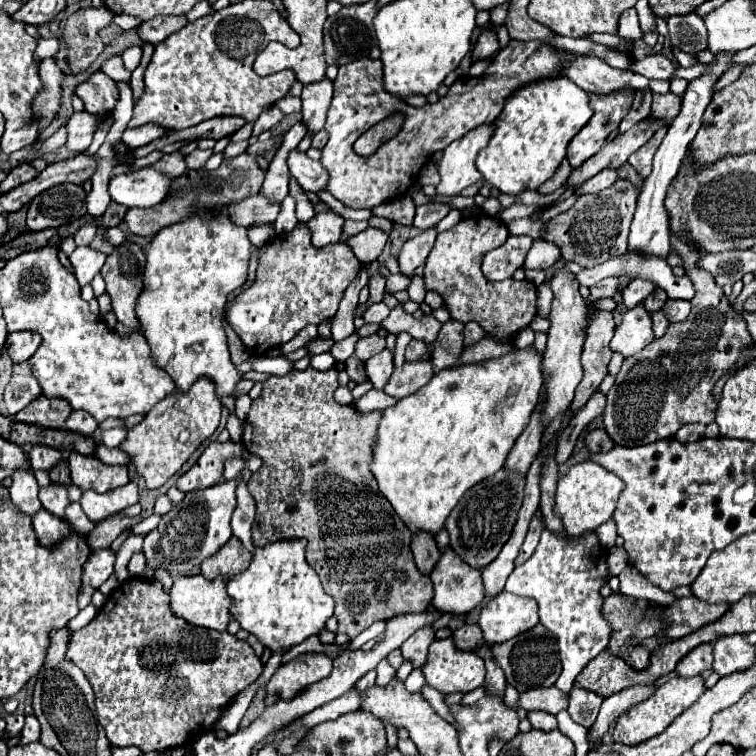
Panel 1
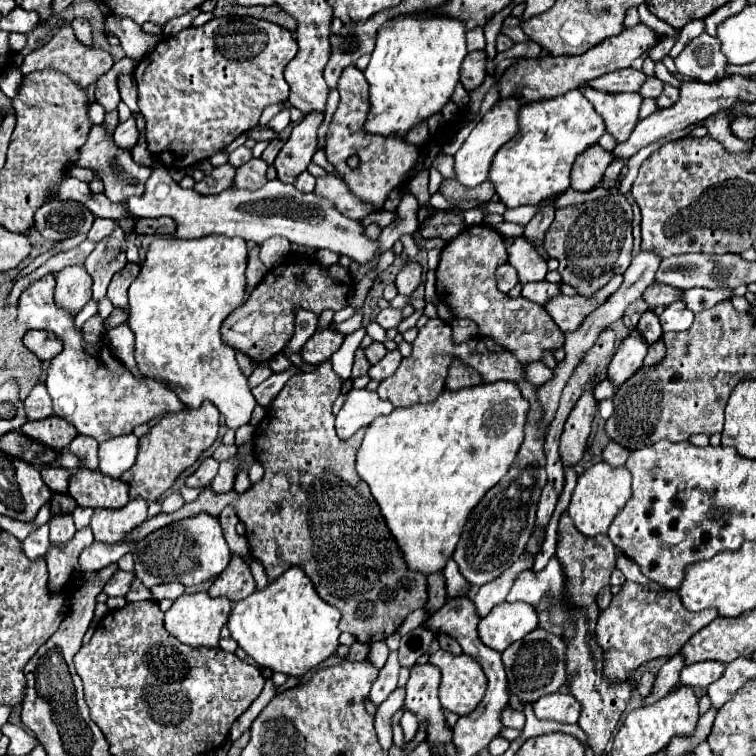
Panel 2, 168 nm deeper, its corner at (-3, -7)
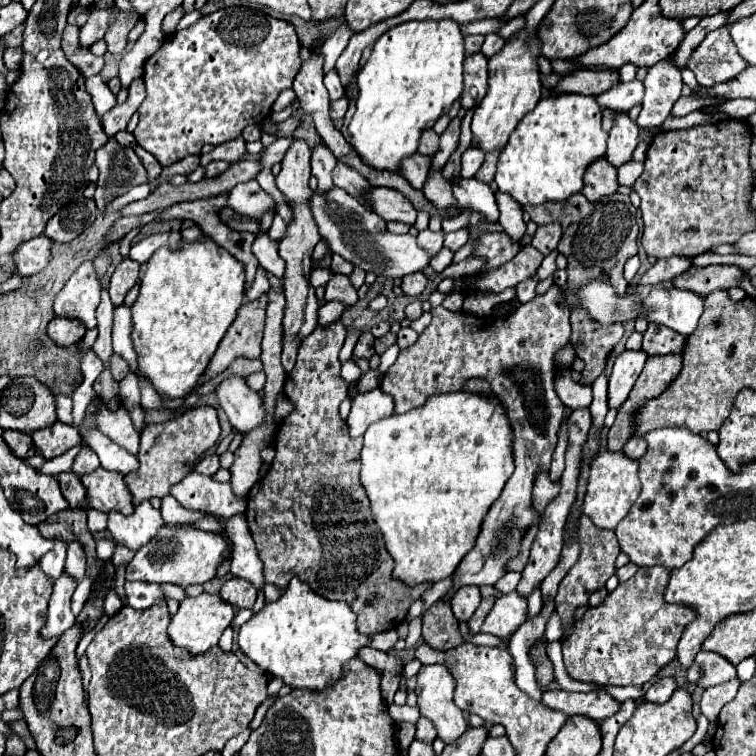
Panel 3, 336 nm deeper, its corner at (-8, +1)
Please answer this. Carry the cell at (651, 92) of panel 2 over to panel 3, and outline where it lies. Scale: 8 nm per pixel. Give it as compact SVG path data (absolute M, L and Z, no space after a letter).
M641 80L623 82L617 84L617 88L611 88L609 92L603 92L597 96L597 102L601 108L615 108L615 110L631 110L633 106L641 104L645 94L645 86Z

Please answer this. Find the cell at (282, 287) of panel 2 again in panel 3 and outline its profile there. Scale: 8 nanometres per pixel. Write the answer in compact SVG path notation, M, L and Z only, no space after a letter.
M265 292L261 298L247 302L239 308L237 318L229 326L227 334L223 336L209 364L209 372L205 372L205 380L223 372L237 356L247 356L247 358L261 356L261 338L263 338L267 304L269 304L269 298Z

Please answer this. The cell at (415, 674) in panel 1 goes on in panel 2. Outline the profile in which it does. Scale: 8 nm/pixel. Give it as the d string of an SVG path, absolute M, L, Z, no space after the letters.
M404 712L404 716L402 716L402 720L400 720L400 726L402 726L402 730L404 730L404 747L408 748L408 744L414 740L414 736L416 736L416 732L418 732L418 720L416 720L416 716L412 714L412 712Z

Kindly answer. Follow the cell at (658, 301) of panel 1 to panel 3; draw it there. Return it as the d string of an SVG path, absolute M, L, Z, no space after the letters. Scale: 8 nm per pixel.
M649 324L647 332L643 334L643 350L647 354L675 354L681 352L685 346L685 336L673 332L671 328Z

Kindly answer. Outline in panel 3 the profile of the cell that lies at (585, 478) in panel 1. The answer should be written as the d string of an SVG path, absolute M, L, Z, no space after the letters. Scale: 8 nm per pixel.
M599 452L591 462L591 476L583 502L583 514L587 514L597 528L615 530L615 526L621 518L627 516L631 504L637 500L639 494L641 486L637 478L637 460L627 458L623 452Z

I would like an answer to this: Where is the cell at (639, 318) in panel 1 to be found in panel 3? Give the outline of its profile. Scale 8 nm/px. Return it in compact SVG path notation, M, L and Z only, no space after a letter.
M625 350L615 358L613 374L609 378L609 406L621 408L621 404L627 400L635 380L639 378L643 364L647 360L647 354L643 350Z

